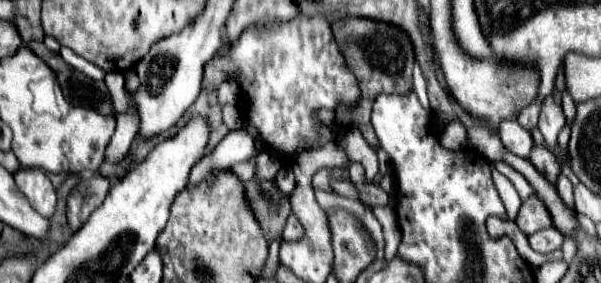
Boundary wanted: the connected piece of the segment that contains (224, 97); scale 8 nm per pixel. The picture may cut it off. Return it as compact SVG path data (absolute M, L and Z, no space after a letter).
M223 82L223 86L219 86L217 90L217 102L225 106L225 104L237 104L237 100L239 100L237 82Z

